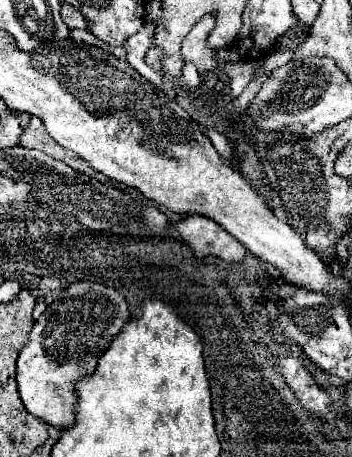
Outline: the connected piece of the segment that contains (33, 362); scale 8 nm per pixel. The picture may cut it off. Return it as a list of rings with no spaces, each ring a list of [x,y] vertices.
[[[75,282],[63,290],[35,322],[29,342],[17,358],[17,386],[25,408],[47,424],[59,428],[71,426],[79,402],[75,394],[77,380],[95,372],[99,356],[129,320],[129,304],[113,288],[93,282]]]

